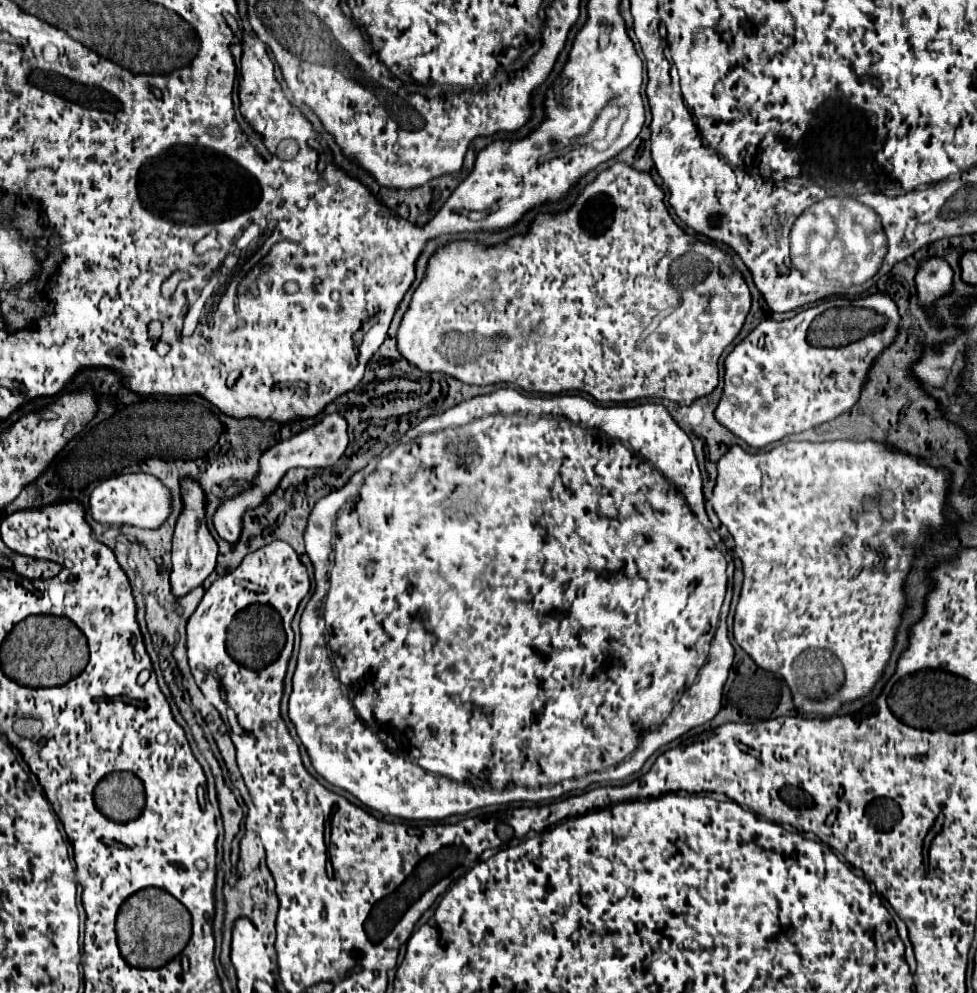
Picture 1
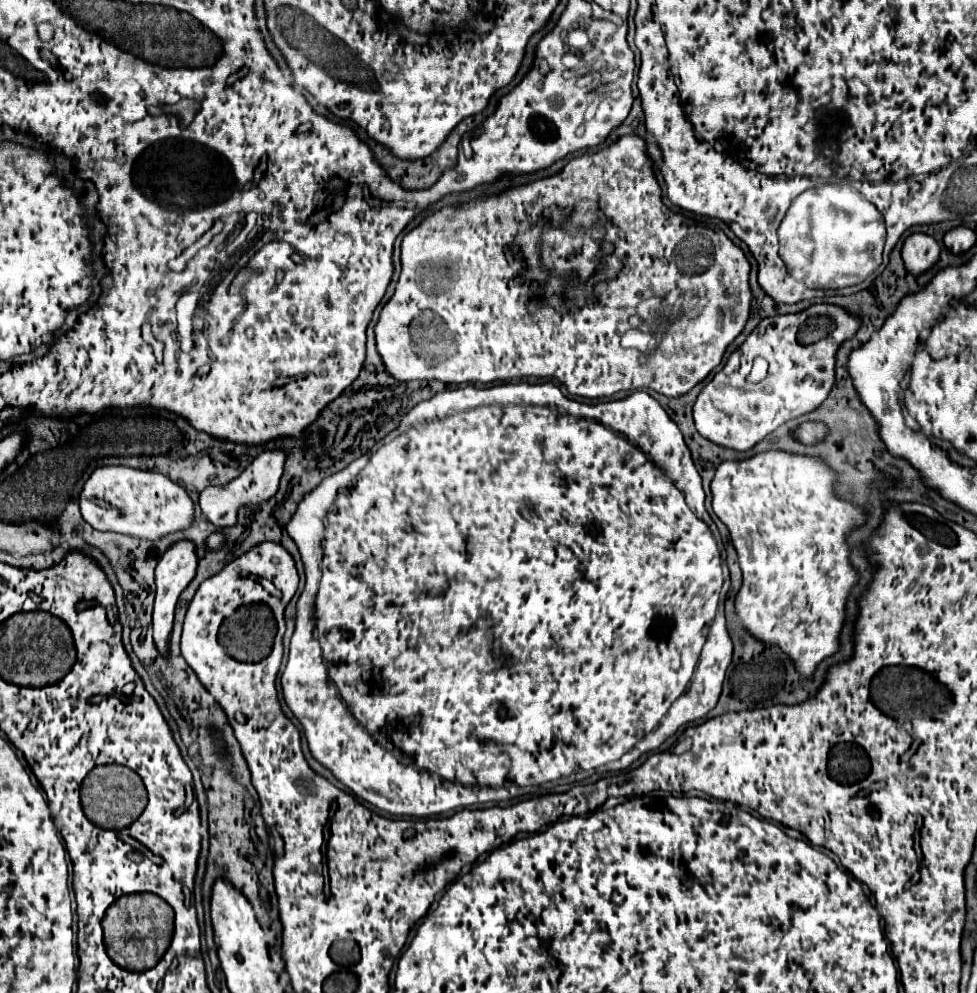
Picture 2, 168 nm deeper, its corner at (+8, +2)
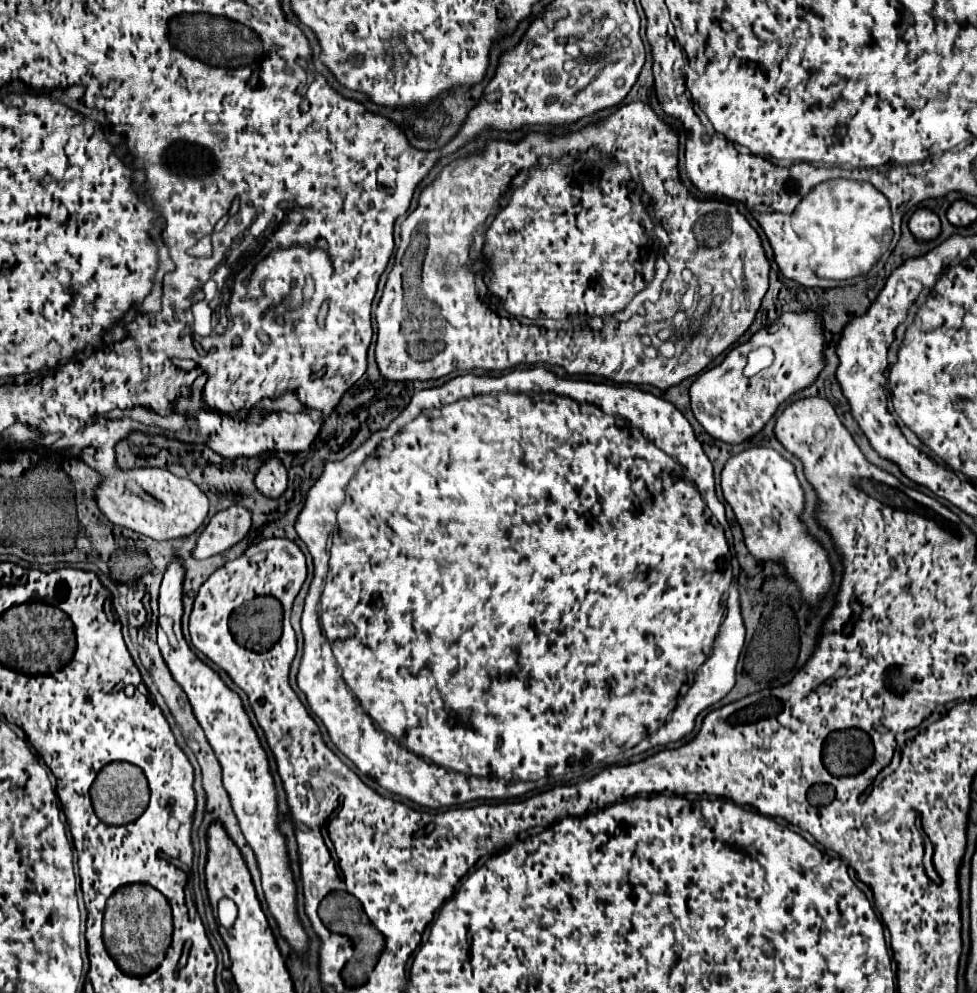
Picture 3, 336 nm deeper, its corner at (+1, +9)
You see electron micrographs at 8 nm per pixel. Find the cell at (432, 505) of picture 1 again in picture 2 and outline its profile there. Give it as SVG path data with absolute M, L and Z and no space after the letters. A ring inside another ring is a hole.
M518 382L518 384L498 384L492 388L466 386L458 390L446 390L436 394L432 400L419 403L402 418L397 428L376 443L366 455L353 461L342 472L328 476L326 480L320 482L318 488L308 492L298 504L298 510L288 524L288 534L296 542L304 562L306 586L296 604L294 636L290 642L290 656L280 684L288 708L302 724L310 754L326 770L330 770L356 798L366 800L378 810L390 812L394 816L416 816L416 818L436 816L454 808L466 808L482 802L512 800L524 794L524 788L516 788L516 786L538 786L550 780L570 776L578 770L592 770L612 760L618 760L624 752L626 756L630 754L630 762L626 764L628 768L644 752L656 750L680 726L704 718L716 706L718 696L722 692L726 668L732 660L732 640L726 632L726 622L722 612L714 620L716 604L722 588L718 546L708 526L694 516L694 514L708 514L708 512L704 508L702 480L690 458L690 450L684 444L682 432L670 420L666 410L650 394L634 392L624 400L584 404L566 398L560 392L560 388L554 386L552 382L544 382L544 384ZM498 404L508 404L508 406L498 406ZM532 404L542 404L542 406L532 406ZM544 406L562 408L566 414L572 416L564 416L564 412L556 412L556 408L544 408ZM408 416L412 416L412 422L418 426L412 426L412 422L408 424ZM576 416L590 418L590 420L576 420ZM436 418L444 418L444 420L432 420ZM404 428L410 430L404 432ZM610 428L616 432L612 432ZM620 434L624 434L630 442L624 440L624 436ZM634 444L646 450L650 460ZM656 466L660 466L668 476L660 472L660 468ZM576 500L592 500L592 514L586 512L586 508ZM404 524L406 528L402 528ZM314 630L320 637L316 637ZM316 639L320 639L320 644ZM322 652L328 668L324 664ZM698 656L700 656L700 664L696 664ZM328 672L332 678L328 676ZM678 696L680 700L676 700ZM674 700L676 704L672 704ZM348 708L352 714L348 712ZM662 716L664 720L660 720ZM354 718L370 732L370 736L368 732L364 732L360 724L356 724ZM642 736L644 740L640 740ZM638 740L640 744L636 744Z

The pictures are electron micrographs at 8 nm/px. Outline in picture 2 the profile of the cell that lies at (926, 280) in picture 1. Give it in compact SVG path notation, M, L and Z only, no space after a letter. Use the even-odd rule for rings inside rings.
M912 234L906 238L902 248L902 260L912 276L920 276L930 270L940 258L940 246L932 236Z

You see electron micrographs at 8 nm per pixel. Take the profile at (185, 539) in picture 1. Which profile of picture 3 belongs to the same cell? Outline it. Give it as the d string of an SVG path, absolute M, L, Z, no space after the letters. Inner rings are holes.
M171 561L167 567L167 573L161 583L161 593L159 593L159 649L161 655L171 669L173 679L183 687L183 691L189 697L189 703L193 707L193 713L203 727L209 745L215 751L215 757L223 769L223 787L227 789L231 797L231 807L239 819L241 831L255 851L257 865L261 871L261 885L265 893L267 907L271 915L277 921L281 937L291 945L291 949L307 961L307 951L309 951L309 937L297 917L297 887L293 881L293 871L289 863L289 851L287 851L287 841L285 835L279 831L277 823L277 789L275 781L269 769L269 759L267 753L257 737L255 727L251 725L249 715L245 713L241 697L231 691L223 679L207 667L187 645L183 633L181 633L181 615L183 615L183 575L185 569L181 567L179 561Z

